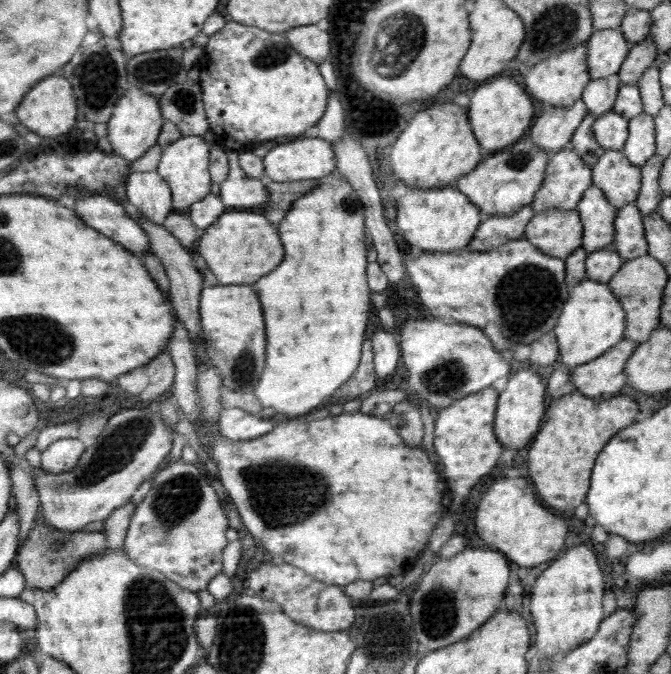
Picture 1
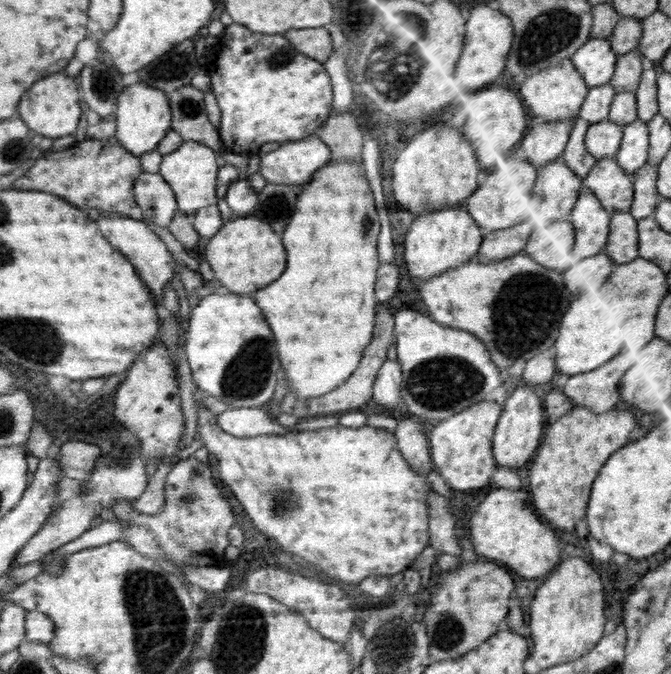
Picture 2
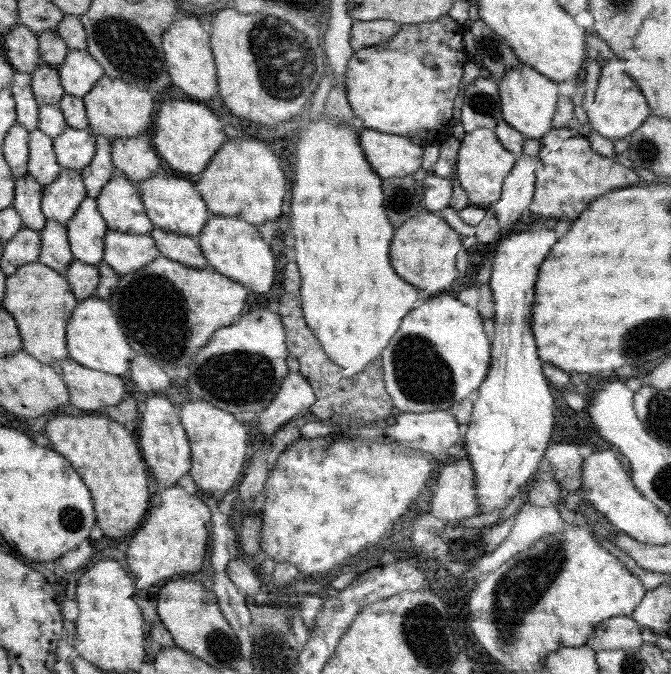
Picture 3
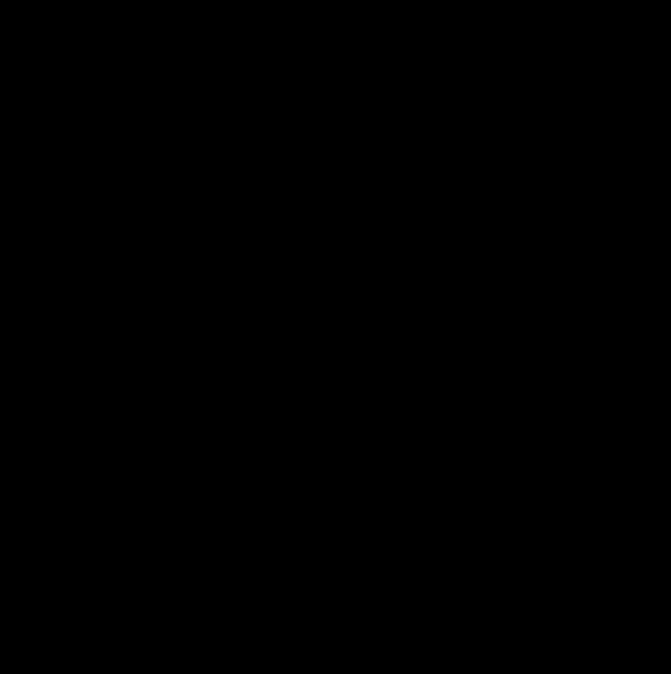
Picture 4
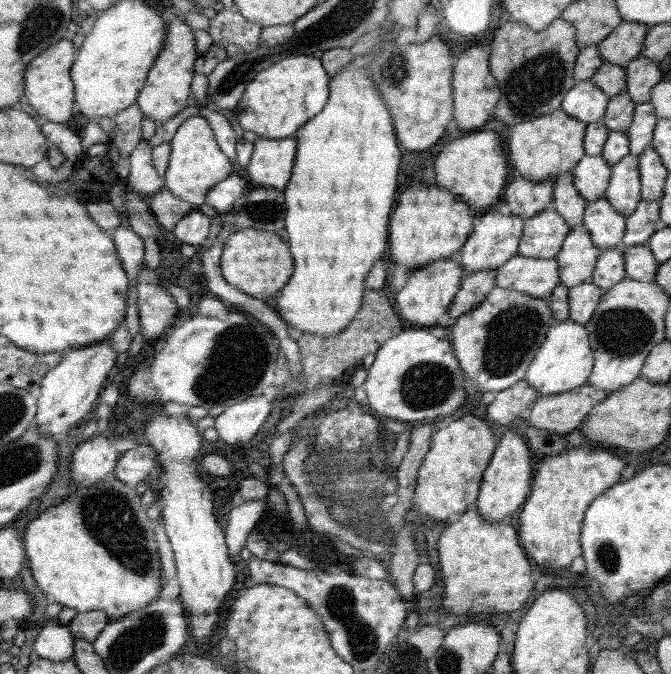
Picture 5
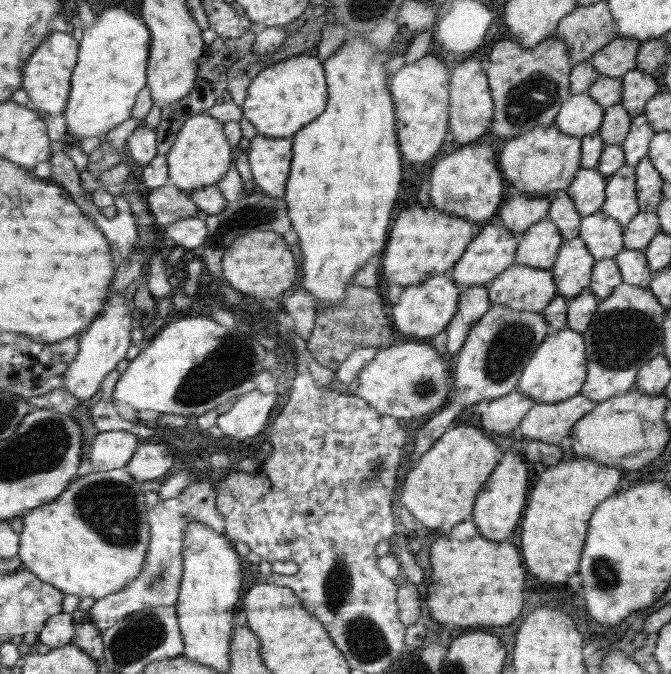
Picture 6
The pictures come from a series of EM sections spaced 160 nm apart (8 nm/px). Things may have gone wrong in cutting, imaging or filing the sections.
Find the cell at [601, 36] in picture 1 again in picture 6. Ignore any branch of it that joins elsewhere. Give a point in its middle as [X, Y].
[580, 116]

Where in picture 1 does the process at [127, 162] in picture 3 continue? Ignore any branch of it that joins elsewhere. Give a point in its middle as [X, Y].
[556, 126]

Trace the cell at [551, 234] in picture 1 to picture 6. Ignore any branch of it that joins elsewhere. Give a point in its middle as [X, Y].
[523, 288]

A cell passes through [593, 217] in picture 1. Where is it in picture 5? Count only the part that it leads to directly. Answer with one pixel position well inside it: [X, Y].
[578, 258]

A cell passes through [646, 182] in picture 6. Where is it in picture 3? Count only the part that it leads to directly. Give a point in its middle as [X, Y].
[15, 145]

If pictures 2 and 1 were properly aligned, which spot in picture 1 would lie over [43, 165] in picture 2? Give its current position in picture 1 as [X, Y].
[40, 162]

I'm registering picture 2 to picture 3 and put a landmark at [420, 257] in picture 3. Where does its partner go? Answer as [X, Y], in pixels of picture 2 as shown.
[257, 264]

